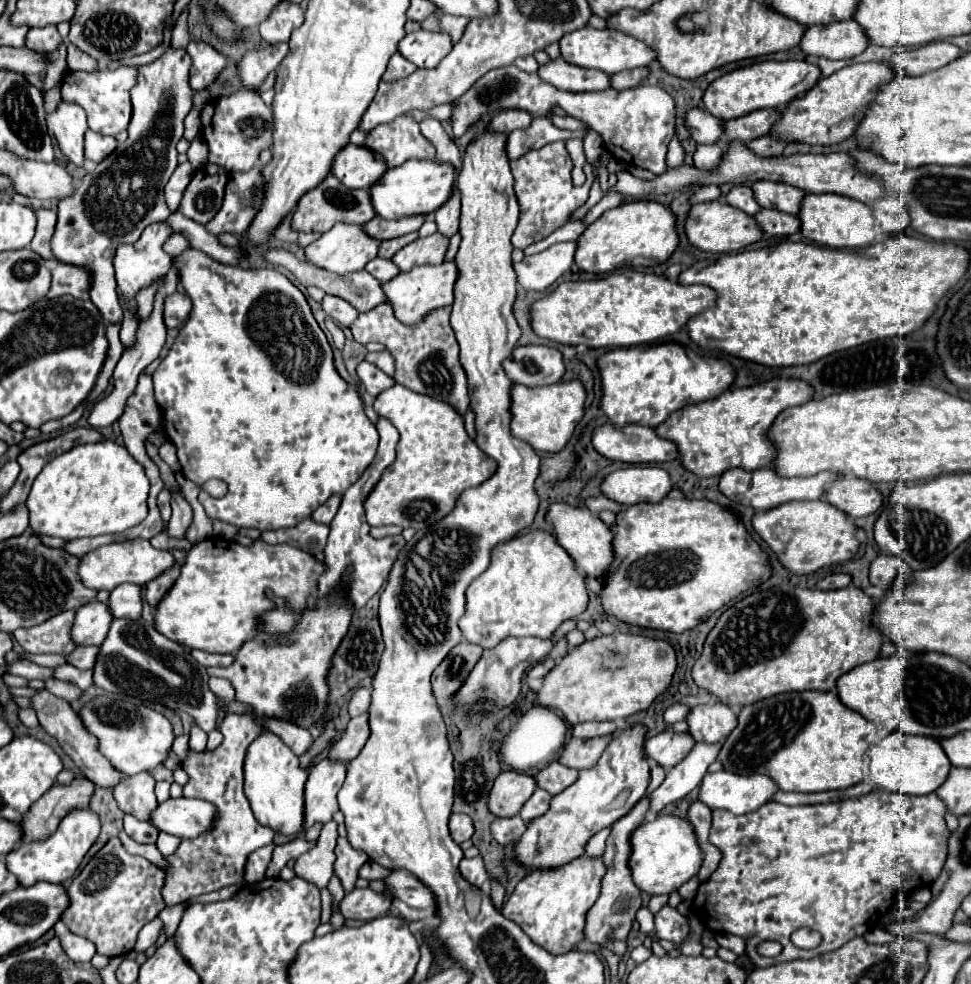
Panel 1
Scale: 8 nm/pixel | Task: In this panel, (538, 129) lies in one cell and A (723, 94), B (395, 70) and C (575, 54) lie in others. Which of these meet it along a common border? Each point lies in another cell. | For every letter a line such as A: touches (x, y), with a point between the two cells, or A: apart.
A: apart
B: apart
C: apart

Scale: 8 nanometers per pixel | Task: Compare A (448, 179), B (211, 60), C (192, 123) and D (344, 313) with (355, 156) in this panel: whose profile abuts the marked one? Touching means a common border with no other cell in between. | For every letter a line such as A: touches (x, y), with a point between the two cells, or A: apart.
A: touches (379, 180)
B: apart
C: apart
D: apart

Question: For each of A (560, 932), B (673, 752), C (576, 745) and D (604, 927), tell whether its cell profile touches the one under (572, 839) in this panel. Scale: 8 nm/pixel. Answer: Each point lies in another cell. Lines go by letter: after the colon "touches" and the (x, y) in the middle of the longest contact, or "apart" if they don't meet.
A: touches (557, 866)
B: touches (643, 751)
C: touches (600, 756)
D: touches (628, 811)

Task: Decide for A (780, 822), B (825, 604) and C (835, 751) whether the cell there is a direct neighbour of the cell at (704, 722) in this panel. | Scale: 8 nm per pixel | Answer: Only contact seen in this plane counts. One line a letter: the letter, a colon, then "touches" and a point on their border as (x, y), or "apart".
A: apart
B: touches (727, 705)
C: touches (732, 729)

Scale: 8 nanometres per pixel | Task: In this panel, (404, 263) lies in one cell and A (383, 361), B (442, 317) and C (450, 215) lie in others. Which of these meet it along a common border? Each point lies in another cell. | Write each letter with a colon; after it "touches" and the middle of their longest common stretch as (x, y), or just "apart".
A: apart
B: apart
C: touches (442, 235)

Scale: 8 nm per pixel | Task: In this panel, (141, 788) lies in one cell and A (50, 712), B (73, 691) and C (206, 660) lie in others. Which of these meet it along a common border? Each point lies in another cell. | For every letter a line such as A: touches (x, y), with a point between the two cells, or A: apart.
A: touches (118, 781)
B: apart
C: apart

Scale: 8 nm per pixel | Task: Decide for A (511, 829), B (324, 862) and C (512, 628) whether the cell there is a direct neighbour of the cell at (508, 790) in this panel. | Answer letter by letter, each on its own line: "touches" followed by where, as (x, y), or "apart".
A: touches (507, 816)
B: apart
C: apart

